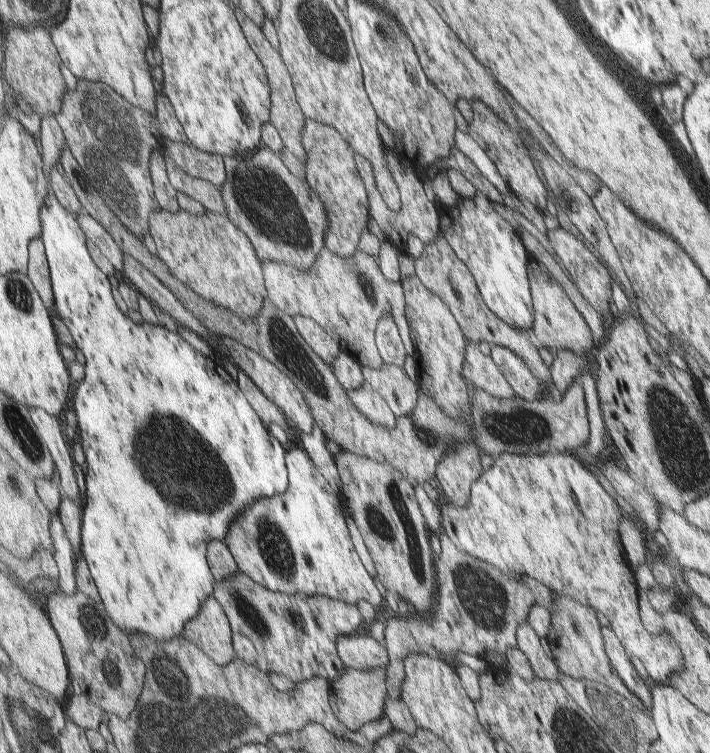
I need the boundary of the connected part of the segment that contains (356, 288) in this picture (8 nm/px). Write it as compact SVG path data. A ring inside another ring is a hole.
M324 248L309 272L277 261L263 261L268 298L285 314L292 317L311 317L341 344L363 367L383 369L386 364L377 350L375 334L385 315L375 304L371 284L359 274L353 257L343 258Z

